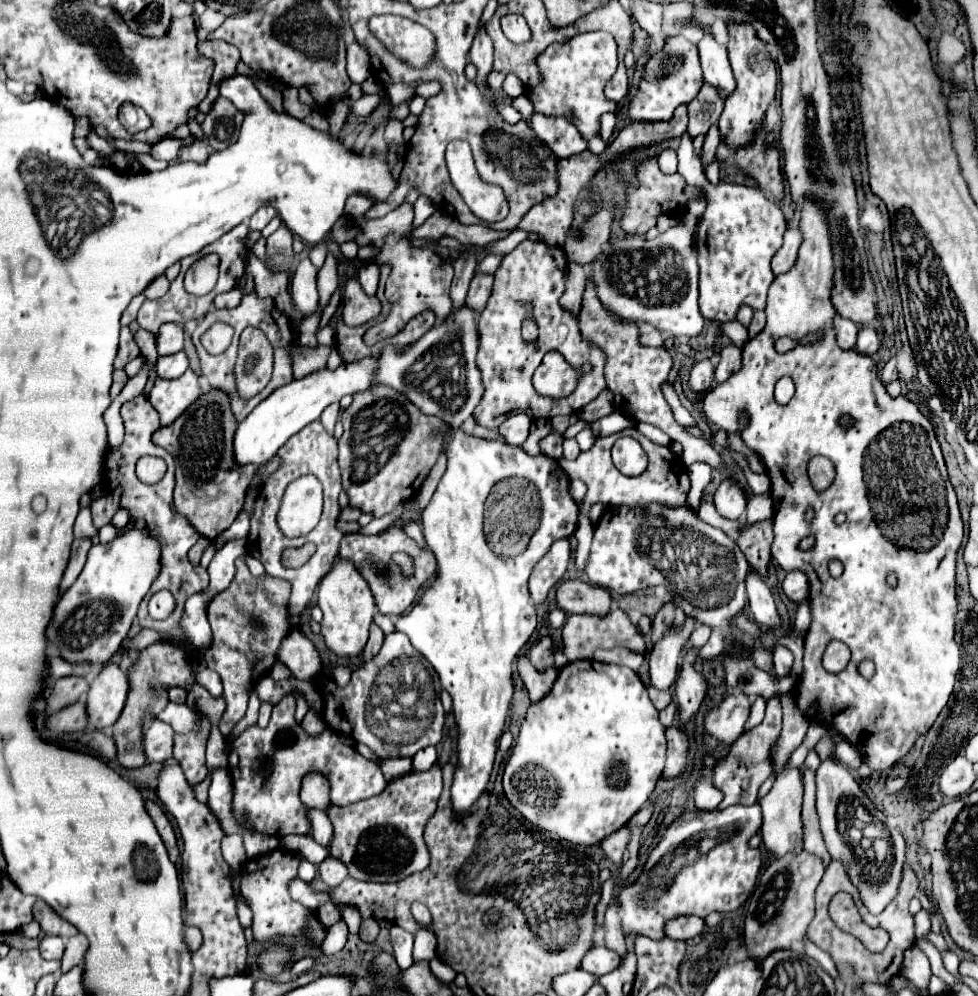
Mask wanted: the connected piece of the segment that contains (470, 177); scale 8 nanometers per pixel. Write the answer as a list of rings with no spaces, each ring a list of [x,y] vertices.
[[[451,142],[447,146],[447,162],[451,182],[473,214],[489,223],[501,221],[508,215],[509,204],[505,202],[503,190],[481,180],[467,142]]]

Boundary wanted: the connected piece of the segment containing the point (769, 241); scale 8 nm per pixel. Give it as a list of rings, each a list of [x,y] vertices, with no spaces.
[[[709,180],[701,186],[707,196],[707,208],[701,216],[701,222],[697,226],[697,258],[699,258],[699,310],[703,318],[715,320],[715,322],[729,322],[735,320],[741,306],[751,306],[753,310],[765,310],[767,290],[773,282],[773,270],[771,270],[771,258],[781,248],[783,234],[787,230],[787,224],[783,220],[781,208],[765,198],[765,194],[759,188],[753,186],[741,186],[741,184],[717,184],[713,186]]]

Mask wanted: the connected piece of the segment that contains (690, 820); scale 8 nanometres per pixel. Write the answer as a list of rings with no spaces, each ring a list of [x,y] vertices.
[[[731,806],[727,810],[693,810],[683,812],[675,818],[657,846],[649,852],[647,862],[633,884],[625,884],[615,888],[613,902],[619,906],[621,928],[625,936],[645,934],[647,938],[661,940],[665,938],[665,922],[679,916],[699,916],[705,918],[713,910],[733,912],[737,910],[753,892],[759,868],[761,868],[761,852],[751,850],[747,840],[757,834],[761,828],[761,806]]]

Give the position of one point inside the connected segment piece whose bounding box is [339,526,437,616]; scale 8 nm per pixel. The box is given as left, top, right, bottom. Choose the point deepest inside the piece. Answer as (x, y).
(372, 554)

